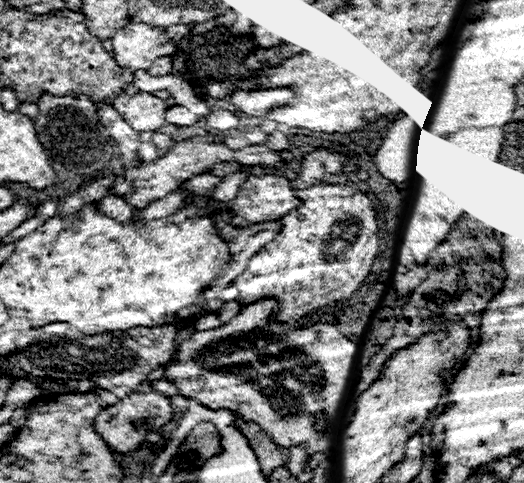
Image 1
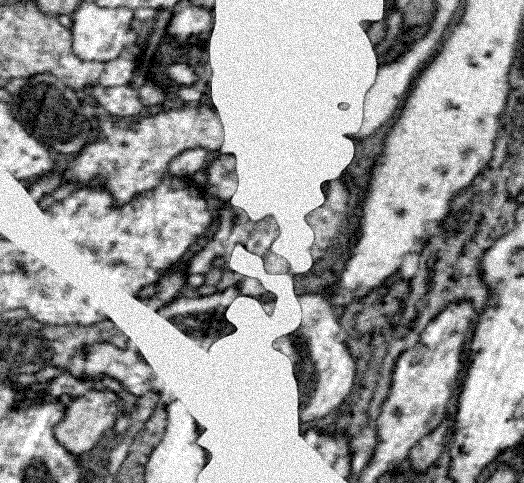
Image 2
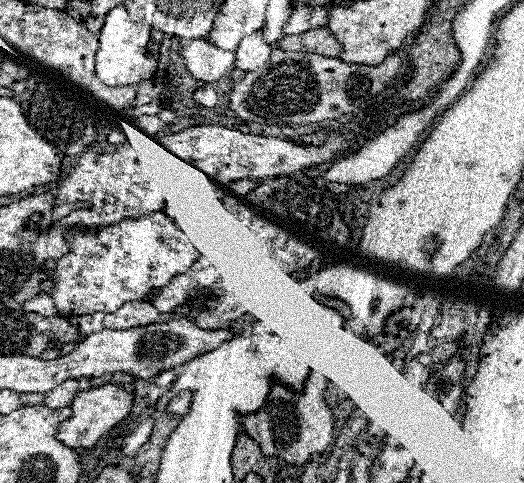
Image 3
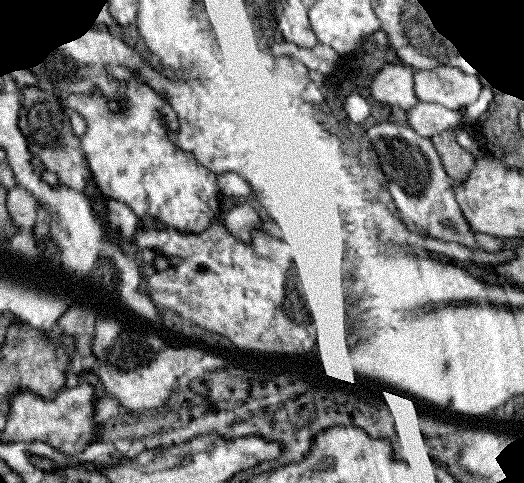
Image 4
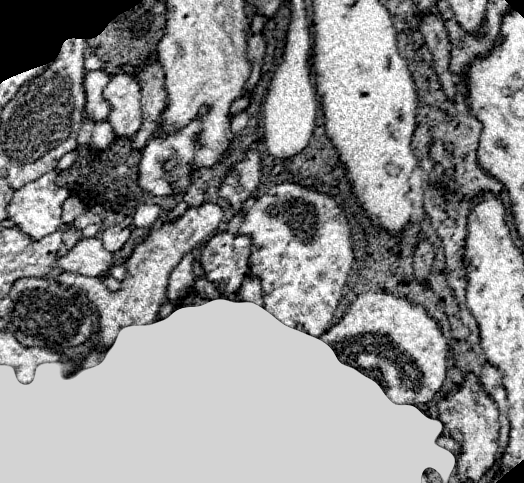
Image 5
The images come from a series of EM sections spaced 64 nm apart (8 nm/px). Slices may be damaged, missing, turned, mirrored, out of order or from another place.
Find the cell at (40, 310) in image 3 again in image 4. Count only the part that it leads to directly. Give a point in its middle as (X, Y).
(78, 127)

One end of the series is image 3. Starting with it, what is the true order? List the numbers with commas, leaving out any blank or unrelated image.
3, 4, 2, 5, 1

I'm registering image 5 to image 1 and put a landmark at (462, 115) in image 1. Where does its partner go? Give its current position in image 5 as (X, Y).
(359, 60)

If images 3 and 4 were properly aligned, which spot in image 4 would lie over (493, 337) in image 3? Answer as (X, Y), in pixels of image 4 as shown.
(269, 474)

